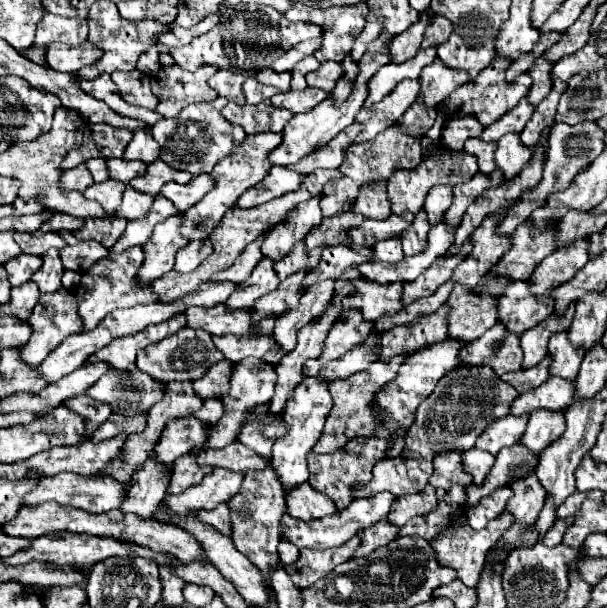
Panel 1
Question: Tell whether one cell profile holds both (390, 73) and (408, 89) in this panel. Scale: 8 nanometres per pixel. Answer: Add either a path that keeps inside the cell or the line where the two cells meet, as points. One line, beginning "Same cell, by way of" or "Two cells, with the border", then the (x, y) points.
Two cells, with the border (362, 109), (369, 109), (371, 106), (381, 102), (385, 96), (388, 96), (395, 89), (399, 82), (407, 78), (419, 79)

